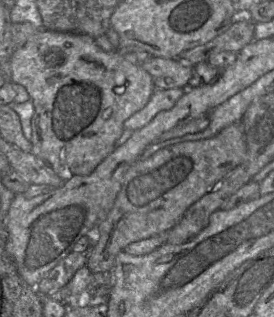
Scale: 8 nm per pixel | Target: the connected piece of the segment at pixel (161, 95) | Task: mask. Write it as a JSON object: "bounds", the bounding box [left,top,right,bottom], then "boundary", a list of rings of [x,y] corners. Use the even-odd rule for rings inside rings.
{"bounds":[124,88,184,131],"boundary":[[[180,88],[155,89],[145,107],[124,122],[124,129],[135,131],[144,127],[159,112],[173,108],[184,93]]]}

